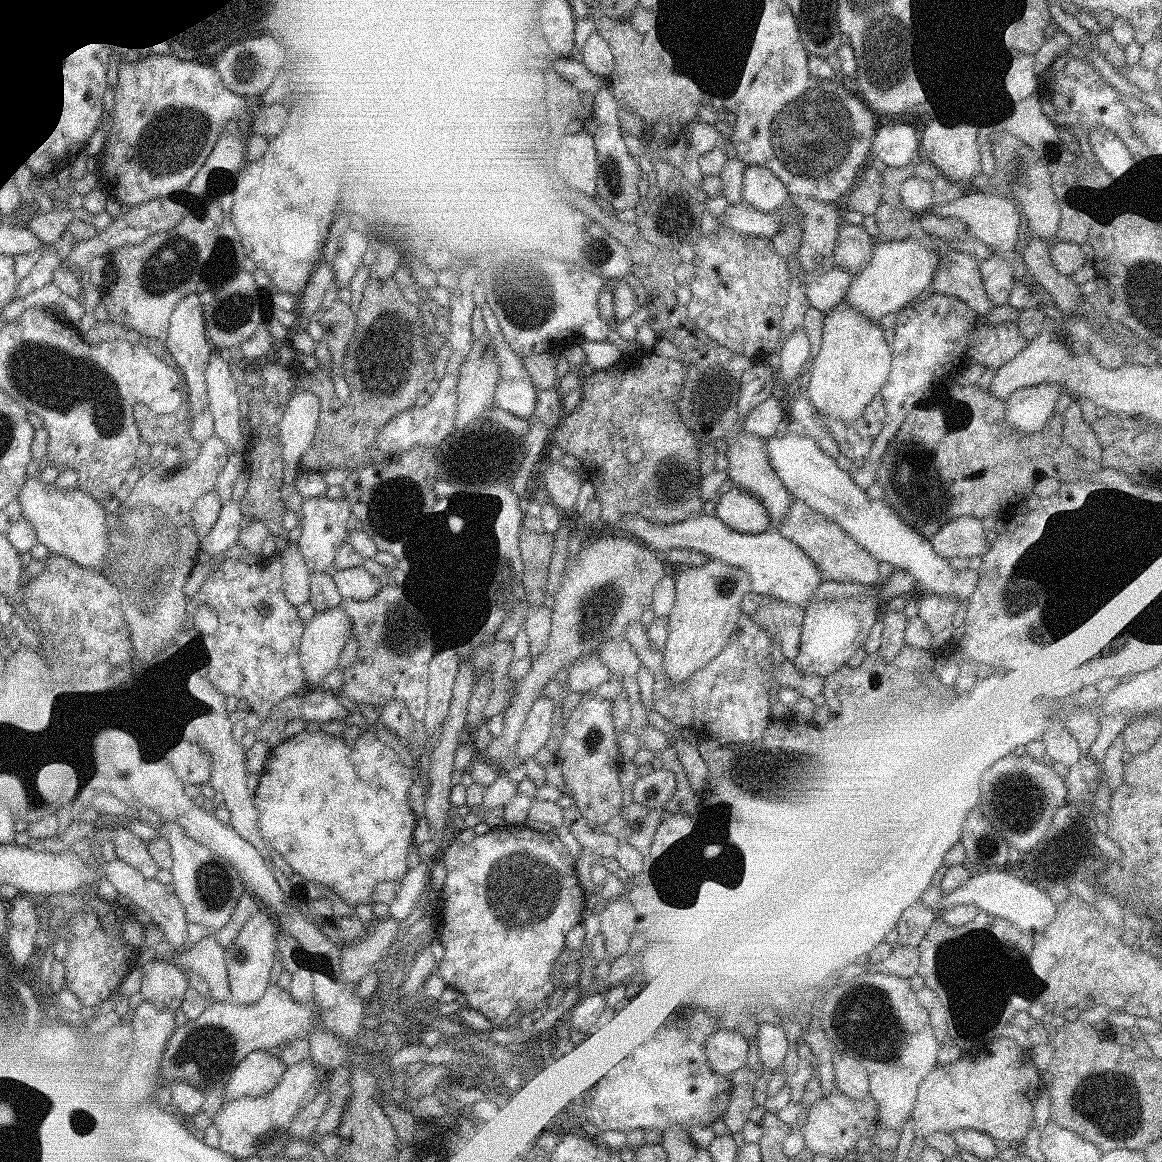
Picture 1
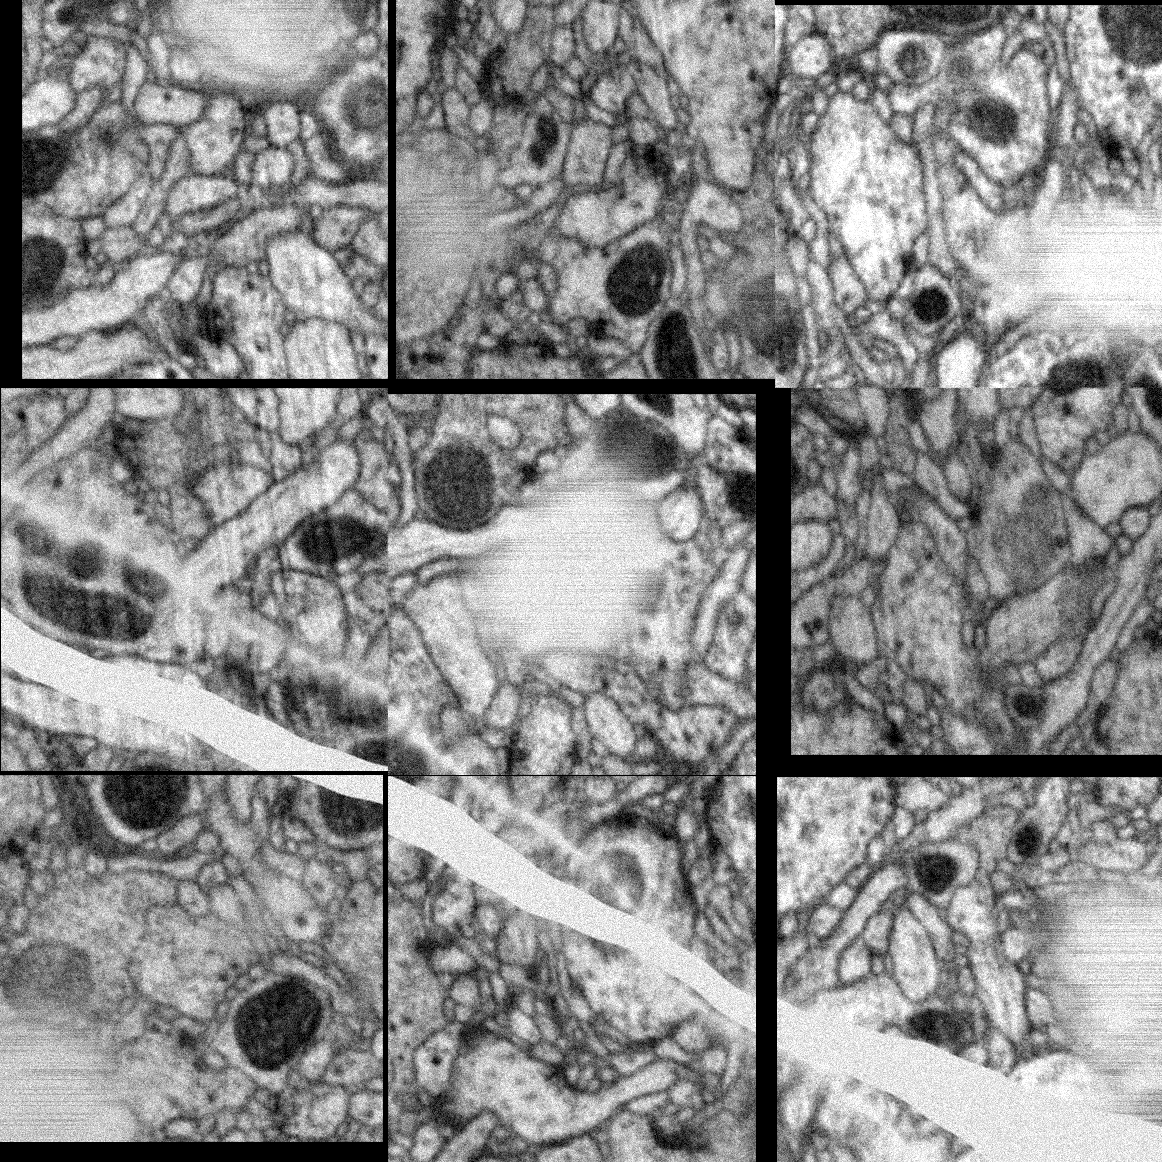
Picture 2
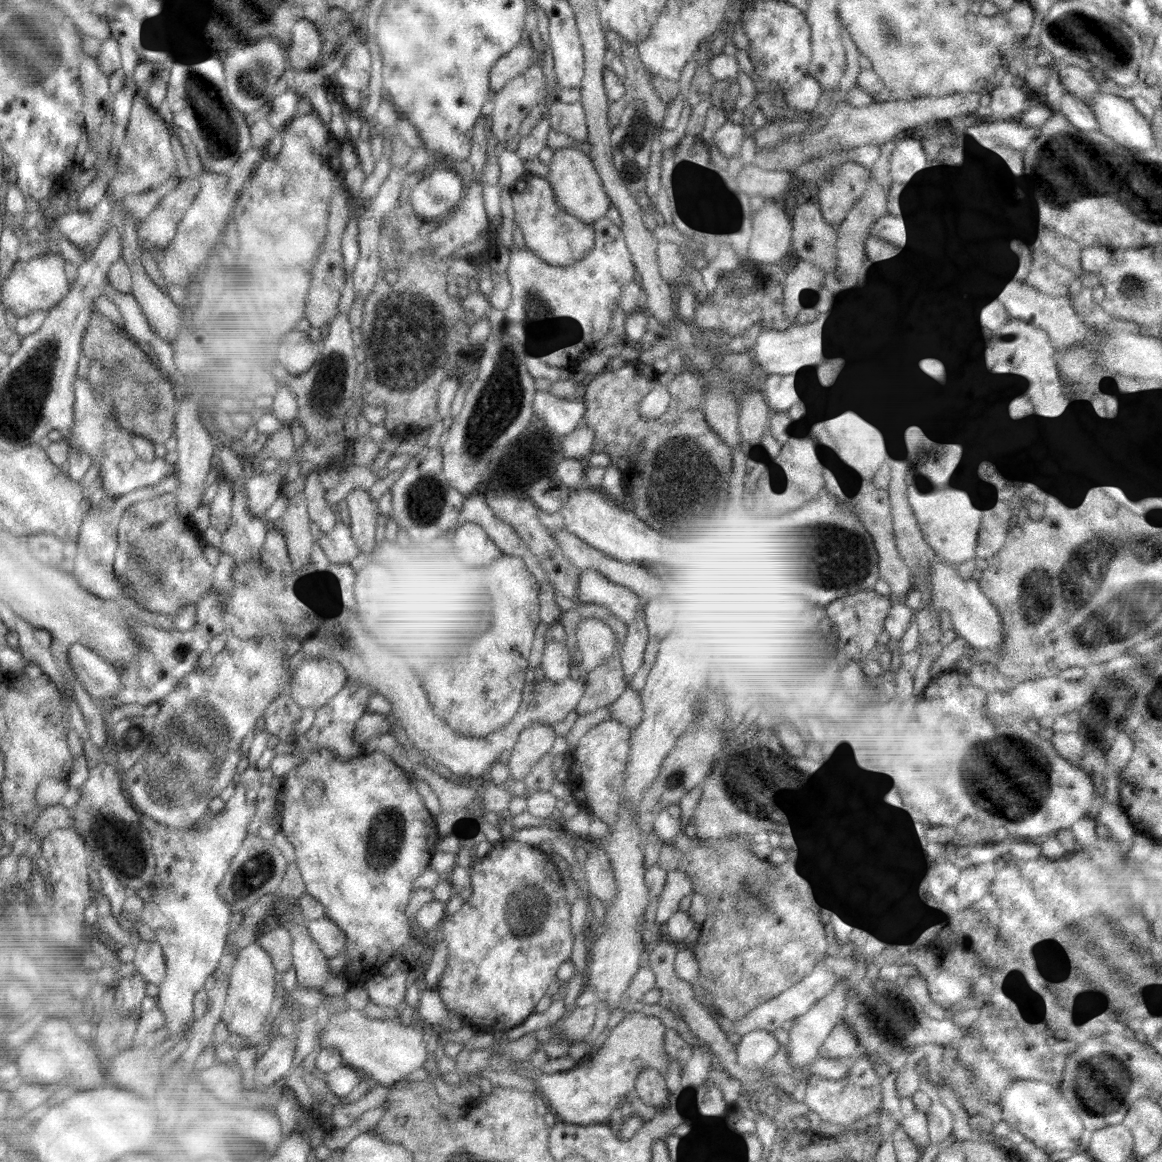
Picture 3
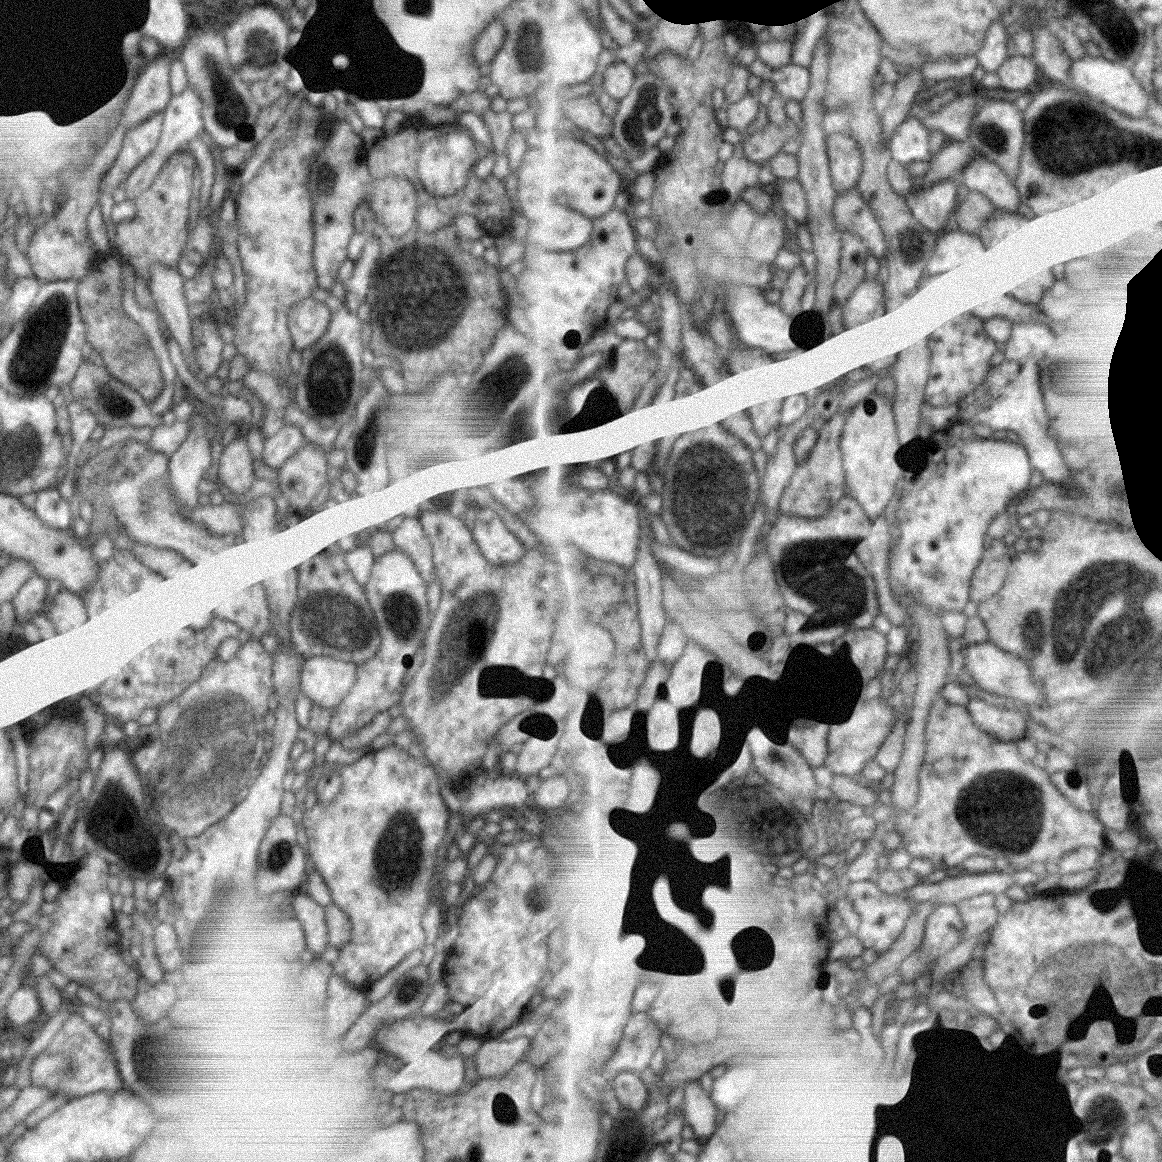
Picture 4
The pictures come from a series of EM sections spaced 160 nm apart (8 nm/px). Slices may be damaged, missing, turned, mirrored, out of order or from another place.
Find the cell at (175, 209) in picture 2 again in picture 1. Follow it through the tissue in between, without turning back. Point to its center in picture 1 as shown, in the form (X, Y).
(990, 219)

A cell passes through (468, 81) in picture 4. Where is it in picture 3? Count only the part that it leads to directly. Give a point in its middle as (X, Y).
(439, 32)

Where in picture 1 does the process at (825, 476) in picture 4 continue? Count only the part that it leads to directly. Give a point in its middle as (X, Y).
(739, 511)

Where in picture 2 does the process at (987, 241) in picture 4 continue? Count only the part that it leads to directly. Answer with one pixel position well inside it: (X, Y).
(202, 221)

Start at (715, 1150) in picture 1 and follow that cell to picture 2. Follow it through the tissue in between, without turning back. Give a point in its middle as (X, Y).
(428, 1144)

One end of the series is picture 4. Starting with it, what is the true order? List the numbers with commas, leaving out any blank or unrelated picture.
4, 3, 2, 1

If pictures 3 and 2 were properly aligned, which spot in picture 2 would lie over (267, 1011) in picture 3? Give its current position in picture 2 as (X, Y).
(901, 986)

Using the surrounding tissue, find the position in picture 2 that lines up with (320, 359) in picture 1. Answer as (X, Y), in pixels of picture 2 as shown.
(837, 348)

